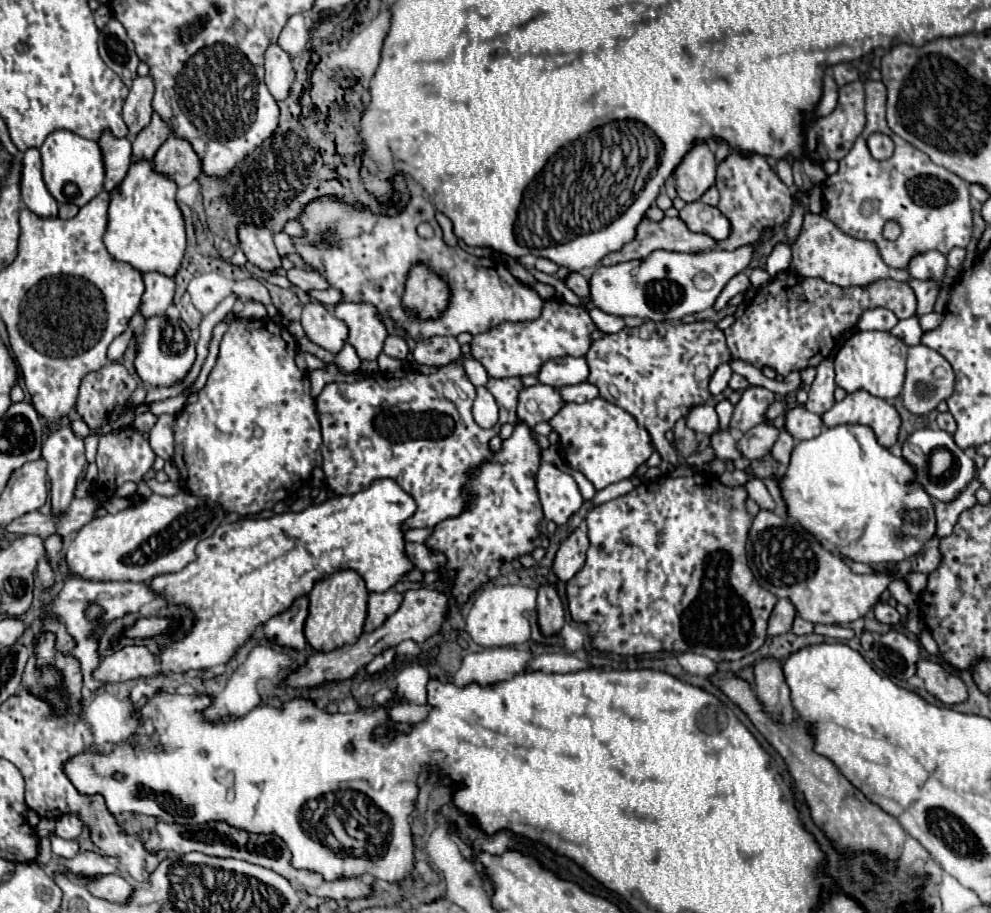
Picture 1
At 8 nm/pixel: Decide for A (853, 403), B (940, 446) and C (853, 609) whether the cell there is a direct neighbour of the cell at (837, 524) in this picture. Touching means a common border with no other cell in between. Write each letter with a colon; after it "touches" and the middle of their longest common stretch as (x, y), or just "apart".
A: touches (862, 425)
B: touches (914, 478)
C: touches (813, 536)

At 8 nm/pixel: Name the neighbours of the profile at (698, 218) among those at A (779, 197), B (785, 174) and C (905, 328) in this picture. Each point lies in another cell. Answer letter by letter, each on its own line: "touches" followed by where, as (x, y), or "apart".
A: touches (729, 222)
B: apart
C: apart

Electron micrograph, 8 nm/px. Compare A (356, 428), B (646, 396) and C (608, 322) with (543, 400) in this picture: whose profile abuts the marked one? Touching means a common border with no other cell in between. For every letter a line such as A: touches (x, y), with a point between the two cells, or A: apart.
A: touches (517, 403)
B: apart
C: apart

